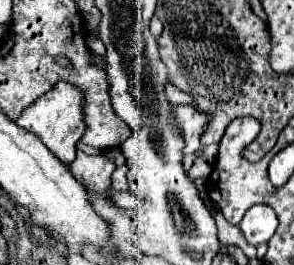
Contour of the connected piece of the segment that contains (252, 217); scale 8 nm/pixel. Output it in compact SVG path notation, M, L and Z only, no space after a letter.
M268 204L252 206L240 222L240 230L244 232L248 244L252 246L258 246L260 242L268 242L276 232L276 226L278 226L278 218Z

